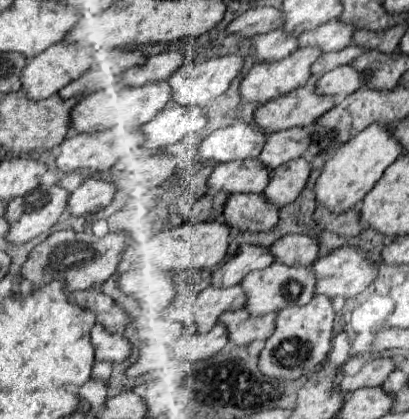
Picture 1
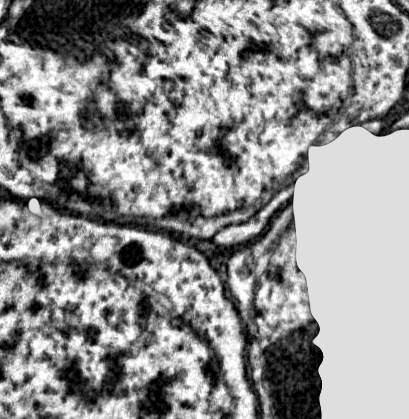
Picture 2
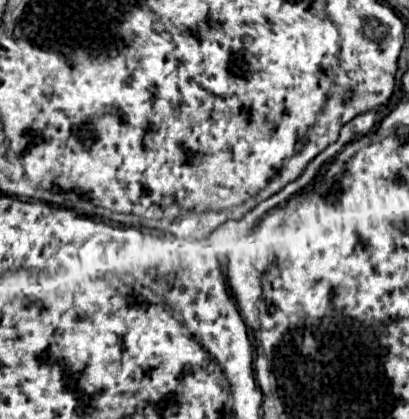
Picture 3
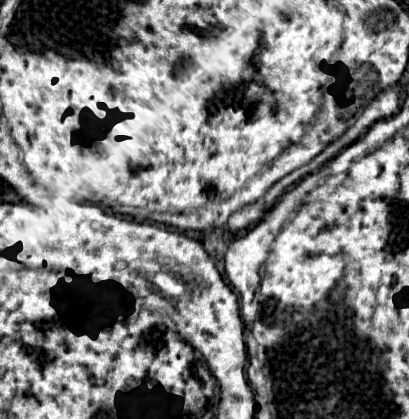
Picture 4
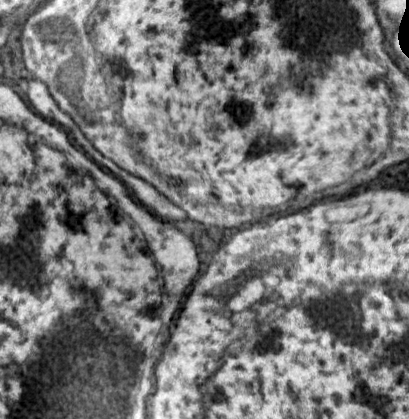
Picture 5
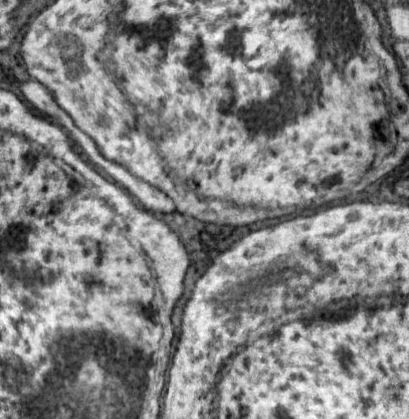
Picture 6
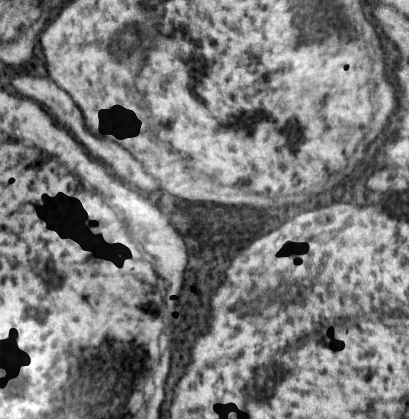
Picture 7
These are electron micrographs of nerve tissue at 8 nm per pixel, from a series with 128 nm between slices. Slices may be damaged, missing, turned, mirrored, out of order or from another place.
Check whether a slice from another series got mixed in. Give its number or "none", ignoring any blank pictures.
1

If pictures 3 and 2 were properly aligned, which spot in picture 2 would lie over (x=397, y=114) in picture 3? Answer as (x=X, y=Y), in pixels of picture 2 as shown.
(x=404, y=113)

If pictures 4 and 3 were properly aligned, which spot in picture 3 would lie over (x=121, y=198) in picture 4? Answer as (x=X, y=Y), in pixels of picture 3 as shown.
(x=102, y=200)

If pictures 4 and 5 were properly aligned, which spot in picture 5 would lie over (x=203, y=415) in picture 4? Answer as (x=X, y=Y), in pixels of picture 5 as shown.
(x=206, y=412)

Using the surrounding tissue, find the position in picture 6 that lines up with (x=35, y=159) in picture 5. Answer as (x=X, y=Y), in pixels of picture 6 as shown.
(x=24, y=163)

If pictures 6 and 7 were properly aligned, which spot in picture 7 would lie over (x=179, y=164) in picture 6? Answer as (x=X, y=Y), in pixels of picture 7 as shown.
(x=175, y=159)

